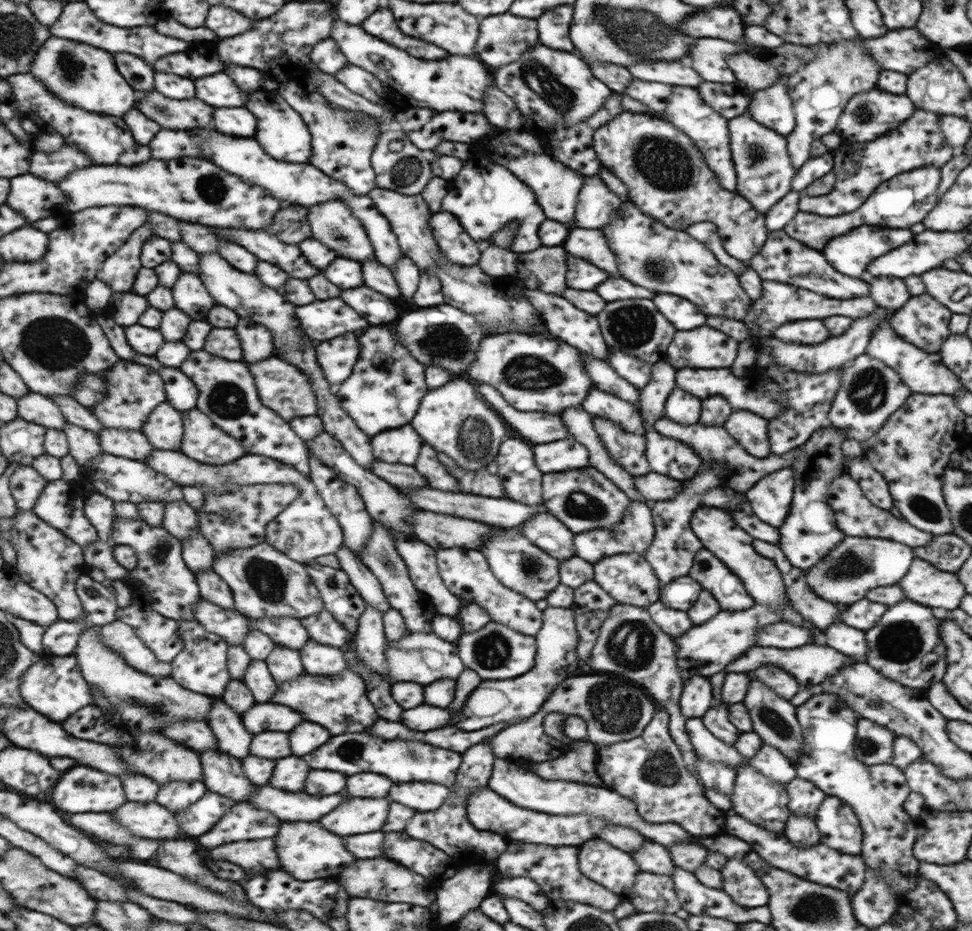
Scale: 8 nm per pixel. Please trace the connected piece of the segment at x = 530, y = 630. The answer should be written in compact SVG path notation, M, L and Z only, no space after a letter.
M443 548L435 554L437 558L437 567L448 590L459 596L462 601L475 602L480 608L483 608L492 621L503 624L520 634L535 637L542 626L543 611L536 607L536 603L519 592L506 588L495 576L488 564L487 558L482 551L467 548Z

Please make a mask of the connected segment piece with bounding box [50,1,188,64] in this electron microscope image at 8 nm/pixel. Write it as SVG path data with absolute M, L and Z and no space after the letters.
M65 2L62 16L56 23L50 27L51 34L56 37L64 37L68 40L80 41L84 44L90 44L93 47L104 49L106 52L112 52L114 56L120 52L128 52L128 54L136 54L140 56L144 62L154 64L158 58L166 56L166 54L176 54L176 52L184 52L188 48L188 42L180 40L180 38L170 38L164 34L158 34L152 26L142 26L142 28L120 28L119 25L108 24L100 20L99 17L91 11L91 8L82 2Z

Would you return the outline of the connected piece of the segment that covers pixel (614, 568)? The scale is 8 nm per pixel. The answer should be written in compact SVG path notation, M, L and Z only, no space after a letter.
M620 552L603 558L593 564L593 579L620 604L630 604L638 608L647 608L659 601L661 591L660 581L645 559L645 556L637 552L622 554Z

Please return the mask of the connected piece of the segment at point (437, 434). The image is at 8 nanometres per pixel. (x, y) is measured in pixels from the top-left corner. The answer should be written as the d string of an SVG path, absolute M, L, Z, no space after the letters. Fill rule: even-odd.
M453 376L440 388L430 388L412 419L412 428L424 443L451 457L466 470L478 470L494 462L500 445L511 436L500 414L474 390L464 376Z

